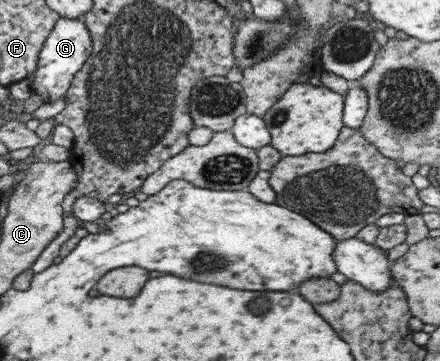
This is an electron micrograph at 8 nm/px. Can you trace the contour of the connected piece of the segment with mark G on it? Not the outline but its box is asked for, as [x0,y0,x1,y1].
[28,19,91,104]

